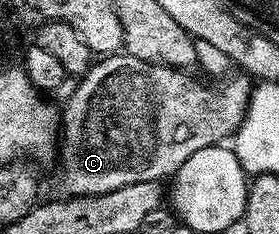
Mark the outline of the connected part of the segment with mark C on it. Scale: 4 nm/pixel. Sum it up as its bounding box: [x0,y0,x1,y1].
[56,53,252,197]

